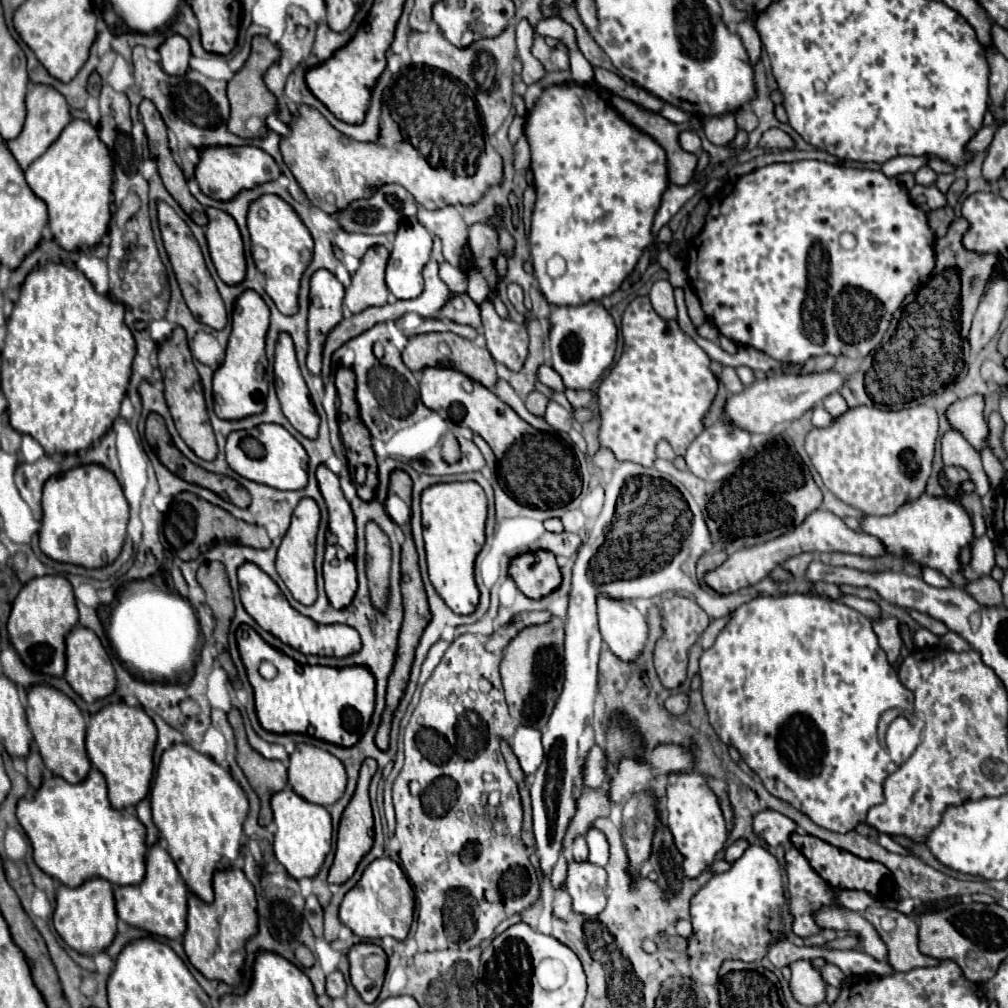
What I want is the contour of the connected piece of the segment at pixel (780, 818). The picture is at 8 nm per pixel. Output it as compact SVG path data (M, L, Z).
M765 810L763 814L755 816L755 832L773 848L787 842L795 830L797 824L781 812Z

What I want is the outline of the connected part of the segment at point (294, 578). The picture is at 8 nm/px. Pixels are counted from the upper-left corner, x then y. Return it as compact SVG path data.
M301 498L297 508L293 510L291 526L287 534L283 536L283 542L277 550L277 572L283 578L285 586L291 590L293 598L299 600L301 604L309 606L317 598L317 588L315 588L315 568L313 568L313 558L315 558L315 534L319 526L319 506L313 498Z

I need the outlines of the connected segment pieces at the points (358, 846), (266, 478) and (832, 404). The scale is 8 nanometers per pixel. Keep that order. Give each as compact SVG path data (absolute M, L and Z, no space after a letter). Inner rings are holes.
M367 758L361 764L357 790L341 818L341 826L339 826L339 834L337 834L337 852L335 852L333 866L329 870L329 884L343 884L345 880L349 880L353 876L357 864L361 862L361 858L373 846L373 812L371 812L371 802L369 802L369 782L371 782L371 776L375 774L375 770L377 770L377 762L373 758Z
M259 424L251 430L239 430L239 432L231 432L227 436L227 462L229 466L241 474L243 478L249 478L253 482L259 484L267 484L279 490L299 490L307 484L307 452L305 448L279 424ZM253 440L261 446L261 456L259 458L251 458L251 454L247 452L247 442Z
M827 396L825 400L823 400L823 406L825 406L825 410L833 416L833 418L837 418L839 414L843 414L849 406L847 406L847 402L843 400L843 398L837 398L837 396Z

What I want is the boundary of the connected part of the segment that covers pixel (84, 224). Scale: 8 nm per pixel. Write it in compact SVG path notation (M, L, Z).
M71 120L55 146L25 170L29 188L49 208L49 228L53 240L63 250L79 250L81 246L97 246L107 232L111 218L111 158L107 146L99 142L97 130L85 120Z

